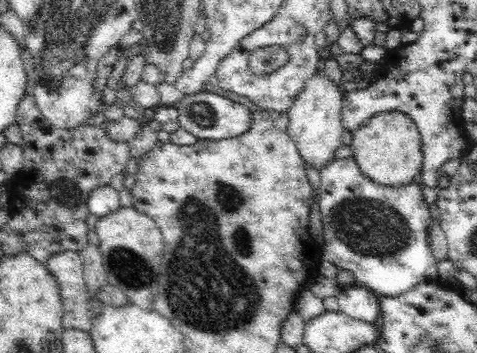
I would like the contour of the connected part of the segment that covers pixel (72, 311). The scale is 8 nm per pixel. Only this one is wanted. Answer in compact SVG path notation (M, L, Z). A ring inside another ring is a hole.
M57 252L44 263L44 266L52 274L59 288L62 328L89 332L93 317L88 310L84 263L79 252Z

